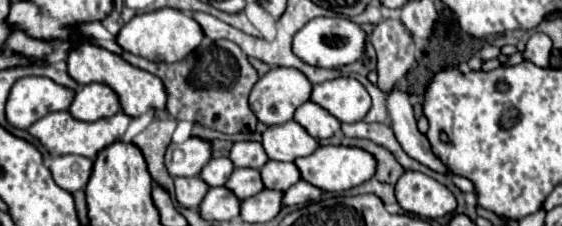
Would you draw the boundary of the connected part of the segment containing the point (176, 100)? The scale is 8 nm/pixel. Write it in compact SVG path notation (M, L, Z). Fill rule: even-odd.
M205 38L201 48L195 52L195 56L187 56L181 62L165 64L165 62L151 62L141 56L135 56L131 52L121 54L129 64L147 70L155 76L159 76L165 84L167 92L167 112L175 120L189 120L199 122L207 128L235 134L235 132L253 132L257 128L257 116L249 108L249 92L259 80L257 70L249 64L245 52L233 44L231 40L215 42ZM195 70L195 74L193 74Z

